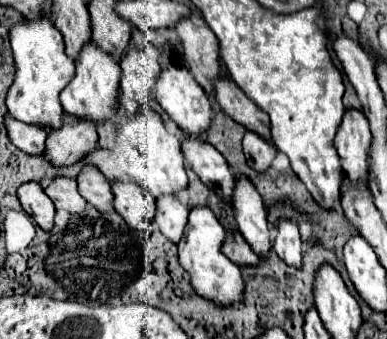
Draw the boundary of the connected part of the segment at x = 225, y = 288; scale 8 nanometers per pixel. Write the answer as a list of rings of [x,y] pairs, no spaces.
[[[197,206],[189,212],[189,222],[185,228],[185,236],[179,242],[179,264],[185,272],[189,272],[191,288],[197,296],[217,304],[217,306],[231,306],[237,302],[243,302],[245,294],[245,282],[241,276],[241,270],[227,260],[225,254],[221,254],[225,240],[225,230],[213,216],[213,212],[205,206]]]

